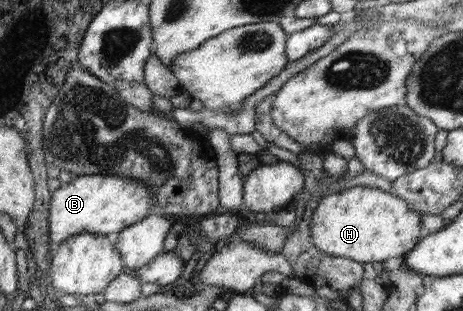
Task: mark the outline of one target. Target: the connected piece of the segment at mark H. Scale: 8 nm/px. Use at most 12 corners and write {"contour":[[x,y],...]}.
{"contour":[[382,189],[321,198],[315,246],[355,262],[399,258],[421,215]]}

